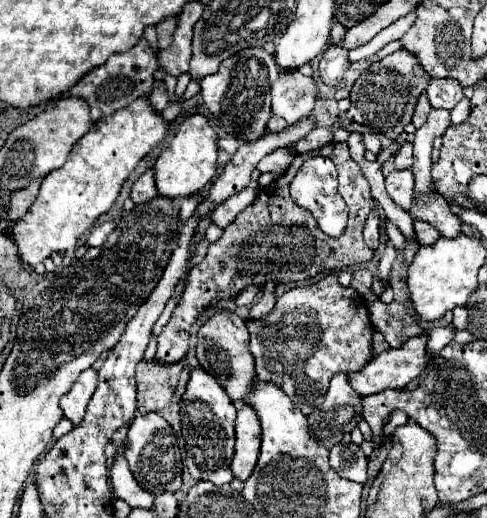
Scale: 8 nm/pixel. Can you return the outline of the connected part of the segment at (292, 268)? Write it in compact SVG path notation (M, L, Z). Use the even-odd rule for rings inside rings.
M330 142L318 150L298 154L290 168L274 180L270 186L266 186L254 200L252 206L242 210L236 220L224 230L222 238L212 242L208 248L206 258L192 266L184 294L170 318L170 322L164 326L162 334L158 336L158 350L156 358L160 364L174 364L184 358L188 350L188 336L190 336L190 326L196 320L196 316L208 306L218 300L236 296L242 292L248 284L258 284L260 288L268 280L276 282L298 282L298 280L308 280L314 278L316 274L324 270L344 270L354 264L366 264L372 260L374 250L364 242L362 230L366 224L366 218L372 210L372 196L370 196L370 184L364 178L360 166L352 160L348 152L346 142ZM314 156L326 156L330 158L340 176L340 196L348 204L348 226L342 232L342 236L332 238L326 236L320 228L318 222L306 208L298 206L288 192L288 186L298 172L298 166L302 166L308 158Z

